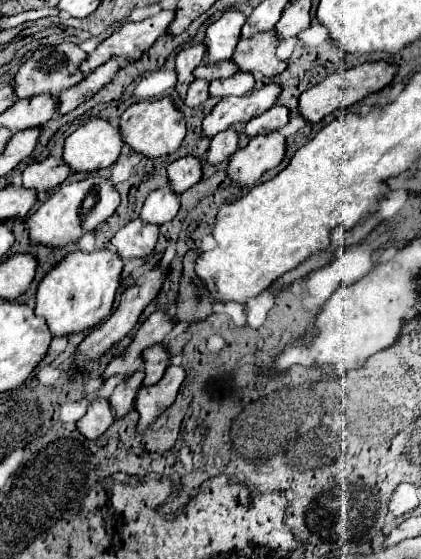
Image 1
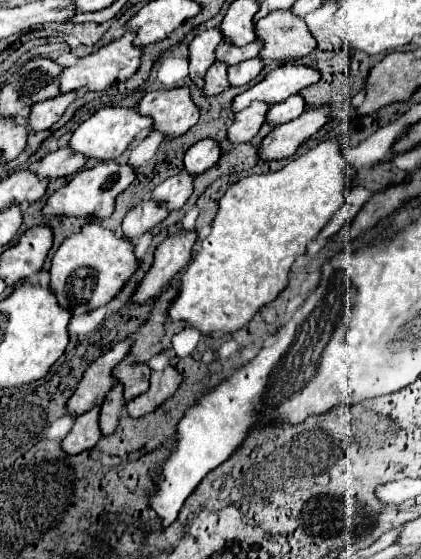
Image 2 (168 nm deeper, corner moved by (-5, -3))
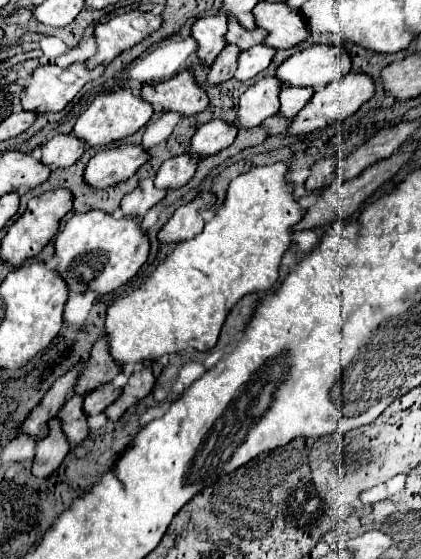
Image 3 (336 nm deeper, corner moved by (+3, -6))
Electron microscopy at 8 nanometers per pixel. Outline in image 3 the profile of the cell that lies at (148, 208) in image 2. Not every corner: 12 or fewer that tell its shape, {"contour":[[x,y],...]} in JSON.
{"contour":[[141,181],[121,201],[123,217],[141,221],[165,191]]}

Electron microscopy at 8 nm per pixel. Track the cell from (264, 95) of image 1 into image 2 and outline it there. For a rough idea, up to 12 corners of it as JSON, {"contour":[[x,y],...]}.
{"contour":[[285,62],[239,94],[233,112],[253,100],[283,102],[319,82],[311,66]]}

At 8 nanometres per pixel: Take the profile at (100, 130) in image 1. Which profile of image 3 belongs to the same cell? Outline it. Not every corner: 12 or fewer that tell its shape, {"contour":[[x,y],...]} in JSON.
{"contour":[[129,89],[97,95],[73,135],[111,145],[147,125],[153,107]]}

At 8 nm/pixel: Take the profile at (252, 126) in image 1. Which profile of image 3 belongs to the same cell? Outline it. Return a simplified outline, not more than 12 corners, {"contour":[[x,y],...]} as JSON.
{"contour":[[283,87],[281,115],[293,119],[313,95],[311,87]]}

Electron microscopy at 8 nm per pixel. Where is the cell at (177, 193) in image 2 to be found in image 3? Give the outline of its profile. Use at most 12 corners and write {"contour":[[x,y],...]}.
{"contour":[[177,155],[161,165],[155,187],[181,189],[193,177],[197,159]]}

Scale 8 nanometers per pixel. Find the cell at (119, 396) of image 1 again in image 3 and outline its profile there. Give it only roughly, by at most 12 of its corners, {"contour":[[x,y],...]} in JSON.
{"contour":[[73,395],[59,419],[75,447],[89,437],[83,395]]}

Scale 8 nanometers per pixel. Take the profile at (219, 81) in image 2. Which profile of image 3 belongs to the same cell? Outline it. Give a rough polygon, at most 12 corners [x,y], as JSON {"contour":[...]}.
{"contour":[[227,45],[213,61],[207,83],[233,79],[239,49]]}

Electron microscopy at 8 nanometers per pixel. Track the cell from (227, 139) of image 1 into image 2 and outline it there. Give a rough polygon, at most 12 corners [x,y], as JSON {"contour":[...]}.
{"contour":[[253,102],[237,112],[229,140],[249,142],[263,126],[269,108]]}

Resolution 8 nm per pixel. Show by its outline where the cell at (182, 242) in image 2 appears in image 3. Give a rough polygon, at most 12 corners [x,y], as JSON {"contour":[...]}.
{"contour":[[213,195],[181,205],[159,231],[161,245],[193,239],[203,229],[201,207]]}

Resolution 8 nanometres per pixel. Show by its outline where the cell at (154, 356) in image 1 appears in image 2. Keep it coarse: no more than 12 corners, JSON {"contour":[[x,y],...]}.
{"contour":[[125,360],[113,368],[125,402],[149,388],[151,368]]}

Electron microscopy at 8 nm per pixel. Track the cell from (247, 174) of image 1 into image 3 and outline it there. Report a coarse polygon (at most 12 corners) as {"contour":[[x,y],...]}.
{"contour":[[363,73],[317,91],[289,123],[307,135],[351,117],[375,91]]}

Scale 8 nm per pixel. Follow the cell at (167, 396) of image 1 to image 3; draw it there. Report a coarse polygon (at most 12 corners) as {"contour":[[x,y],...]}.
{"contour":[[151,367],[131,373],[121,399],[107,407],[105,415],[119,421],[129,407],[137,405],[155,387]]}

